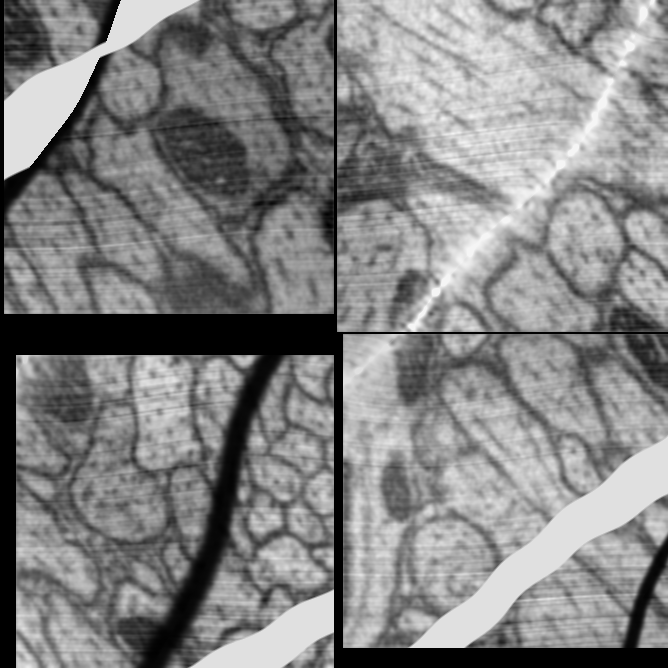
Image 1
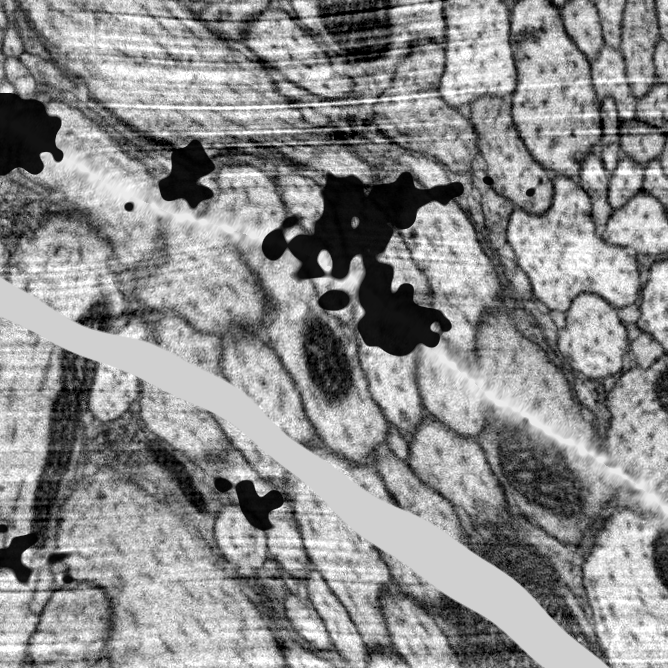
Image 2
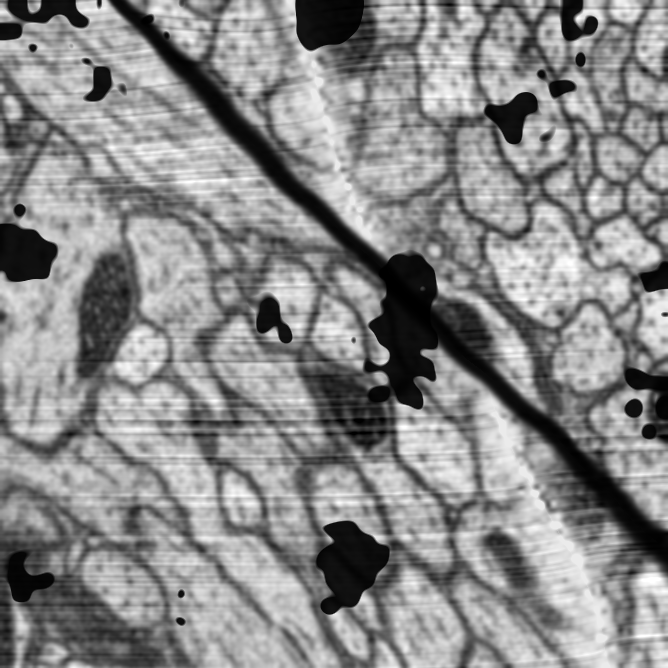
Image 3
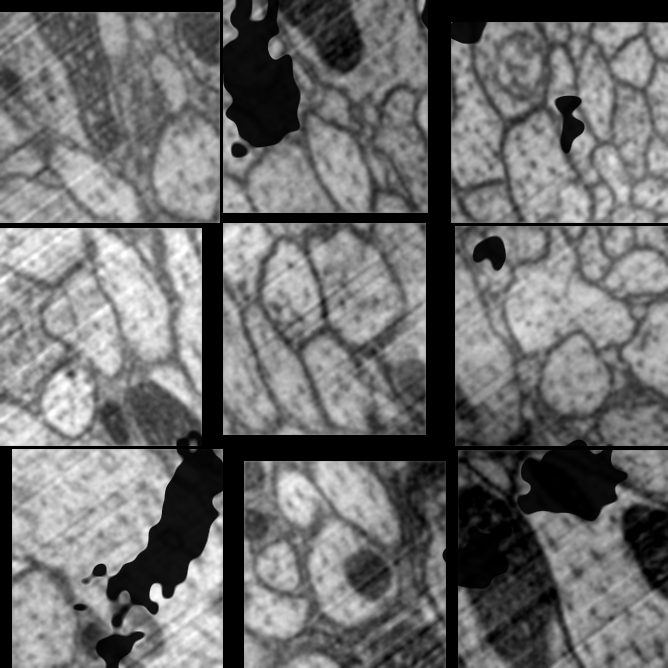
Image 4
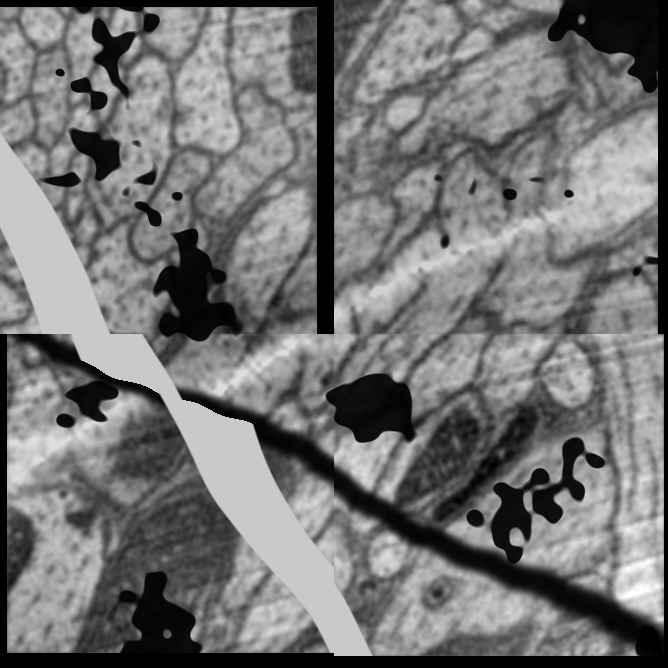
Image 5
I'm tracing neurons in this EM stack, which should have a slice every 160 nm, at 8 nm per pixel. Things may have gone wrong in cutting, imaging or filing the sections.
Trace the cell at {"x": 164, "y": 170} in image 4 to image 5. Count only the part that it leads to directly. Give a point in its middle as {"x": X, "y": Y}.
{"x": 472, "y": 205}

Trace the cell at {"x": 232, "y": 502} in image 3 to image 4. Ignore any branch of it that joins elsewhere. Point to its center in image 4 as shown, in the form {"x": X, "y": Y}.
{"x": 277, "y": 566}

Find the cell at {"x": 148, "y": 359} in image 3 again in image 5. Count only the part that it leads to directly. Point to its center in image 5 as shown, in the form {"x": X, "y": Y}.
{"x": 569, "y": 375}

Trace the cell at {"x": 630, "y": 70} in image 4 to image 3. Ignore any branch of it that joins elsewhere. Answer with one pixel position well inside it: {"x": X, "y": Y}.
{"x": 625, "y": 7}

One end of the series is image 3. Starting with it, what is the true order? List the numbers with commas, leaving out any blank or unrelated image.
3, 1, 2, 5, 4

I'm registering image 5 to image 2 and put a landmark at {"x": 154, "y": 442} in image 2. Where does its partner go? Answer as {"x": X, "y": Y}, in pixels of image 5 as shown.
{"x": 514, "y": 426}

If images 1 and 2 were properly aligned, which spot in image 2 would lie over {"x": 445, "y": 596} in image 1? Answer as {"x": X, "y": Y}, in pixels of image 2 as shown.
{"x": 77, "y": 659}

